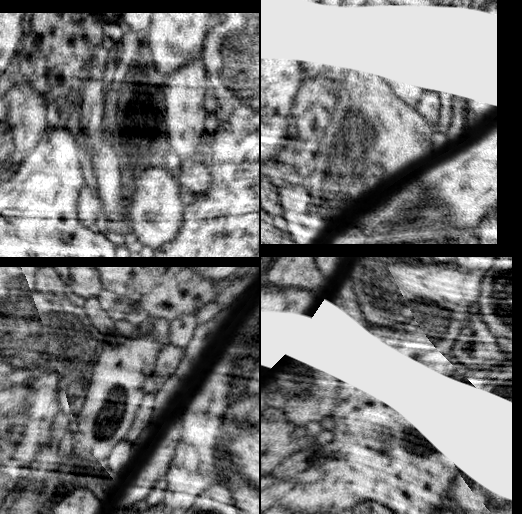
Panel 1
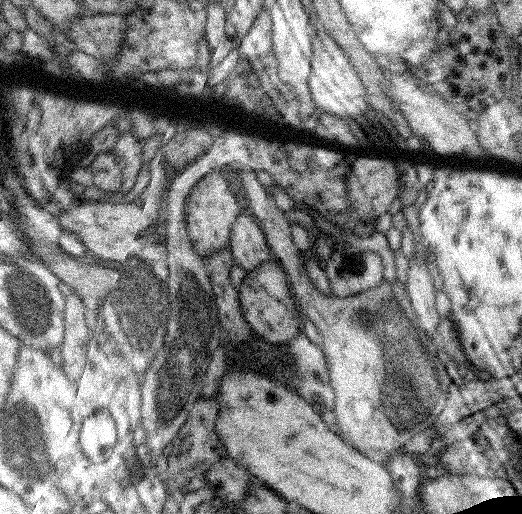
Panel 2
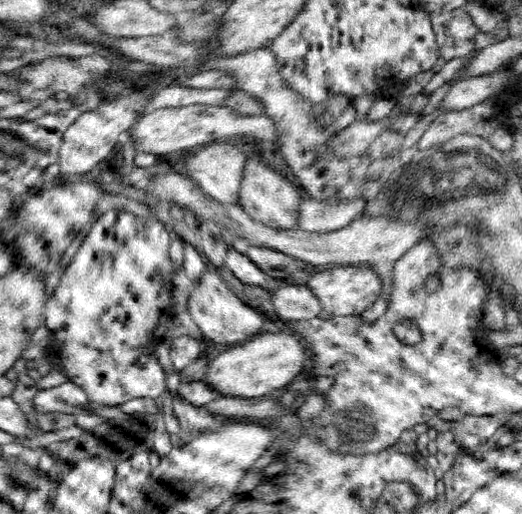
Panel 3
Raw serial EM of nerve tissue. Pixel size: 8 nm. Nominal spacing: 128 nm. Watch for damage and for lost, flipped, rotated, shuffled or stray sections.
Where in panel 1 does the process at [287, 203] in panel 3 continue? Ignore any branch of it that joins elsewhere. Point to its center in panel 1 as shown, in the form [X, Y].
[155, 217]

